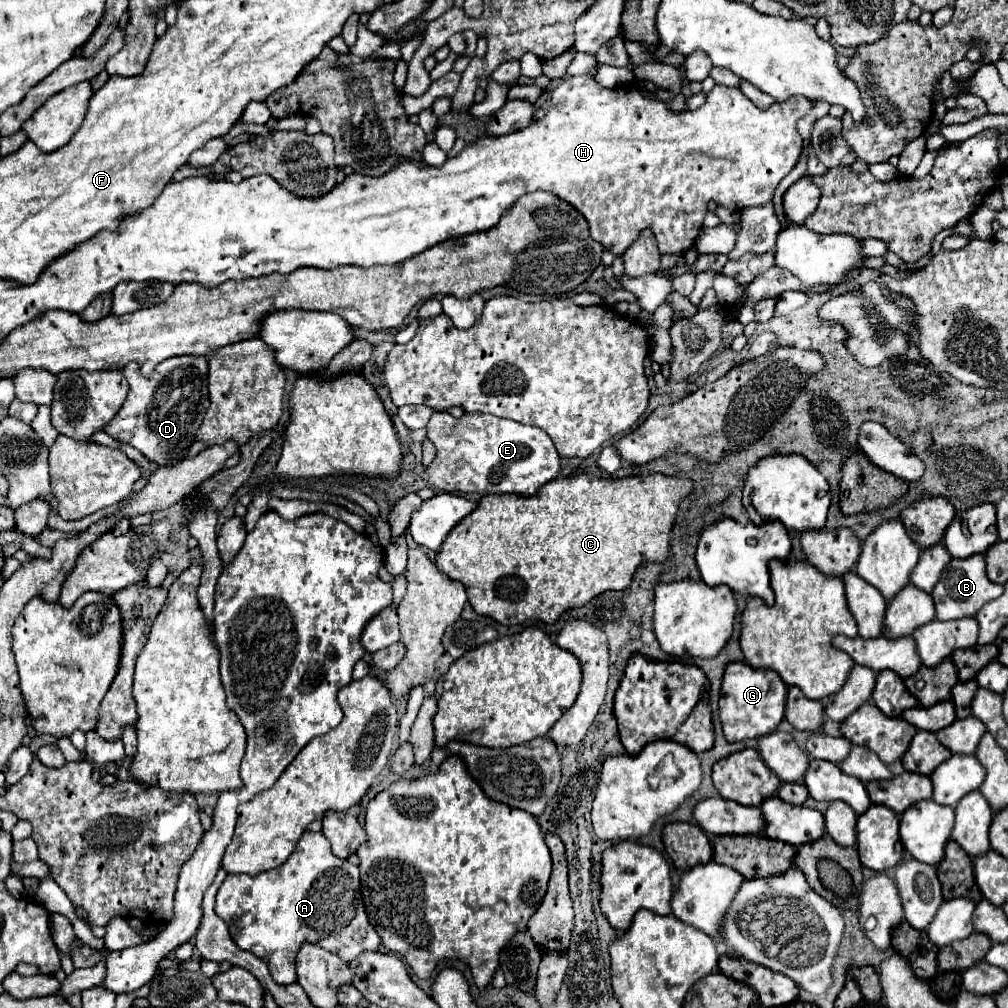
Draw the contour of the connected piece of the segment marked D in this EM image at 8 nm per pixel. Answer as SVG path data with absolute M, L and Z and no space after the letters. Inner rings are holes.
M176 356L170 358L152 372L150 378L140 374L136 362L122 368L130 392L114 420L104 427L112 438L126 442L140 450L148 460L156 464L174 464L174 458L182 454L192 442L202 424L204 412L210 406L208 400L208 358L206 356Z

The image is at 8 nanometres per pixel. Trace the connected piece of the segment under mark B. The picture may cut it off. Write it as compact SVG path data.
M972 556L966 560L952 558L952 562L942 572L940 582L932 590L932 598L934 598L934 606L936 606L936 618L942 622L958 620L958 618L966 618L966 616L972 618L982 608L982 604L996 600L996 596L1002 596L1002 592L1004 592L1004 586L988 580L986 568L984 568L984 556Z

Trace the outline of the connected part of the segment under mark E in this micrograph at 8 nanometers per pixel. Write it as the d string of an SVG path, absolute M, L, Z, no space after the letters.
M436 412L428 422L428 438L436 446L436 458L426 466L422 482L440 492L456 494L520 494L534 496L546 482L554 480L560 472L560 456L550 440L550 436L534 426L526 426L514 420L496 418L492 414L472 414L466 412L462 418L452 418L448 412Z

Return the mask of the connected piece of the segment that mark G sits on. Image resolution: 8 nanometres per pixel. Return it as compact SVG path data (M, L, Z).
M738 662L728 664L720 690L720 722L726 740L738 742L774 732L784 718L786 694L788 686L774 670L754 670L748 664Z

